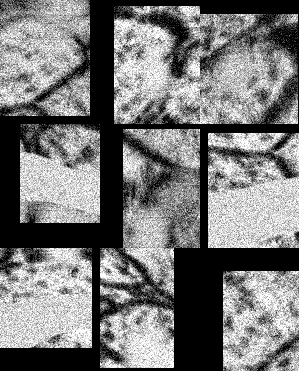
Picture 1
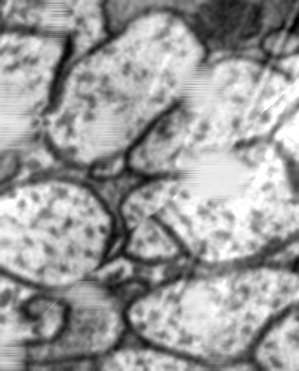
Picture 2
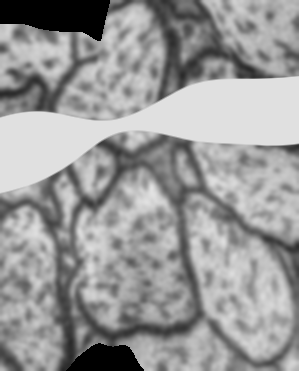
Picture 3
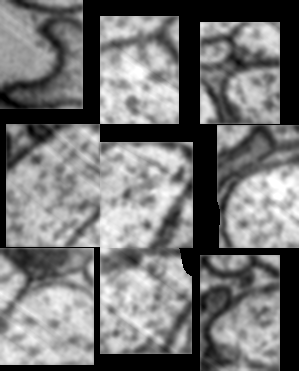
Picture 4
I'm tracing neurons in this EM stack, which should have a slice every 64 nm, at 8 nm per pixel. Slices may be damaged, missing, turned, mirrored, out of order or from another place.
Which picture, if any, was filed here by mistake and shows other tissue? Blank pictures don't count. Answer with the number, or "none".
none

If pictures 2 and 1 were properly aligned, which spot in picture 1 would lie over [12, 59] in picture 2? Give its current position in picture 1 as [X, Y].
[129, 40]

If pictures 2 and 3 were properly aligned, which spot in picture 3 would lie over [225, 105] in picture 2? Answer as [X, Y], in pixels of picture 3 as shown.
[243, 273]

